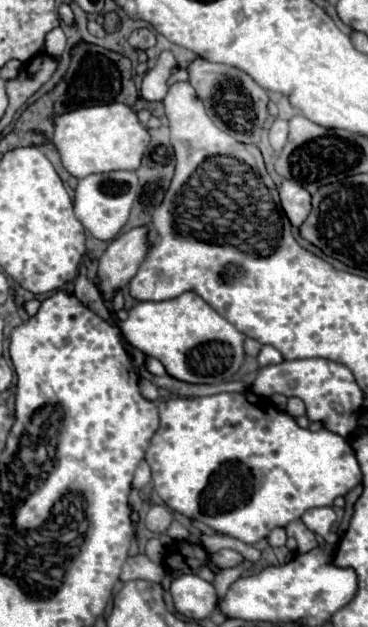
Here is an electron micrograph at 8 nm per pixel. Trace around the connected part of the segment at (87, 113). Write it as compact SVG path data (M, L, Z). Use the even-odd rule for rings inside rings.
M110 103L110 105L82 107L82 109L74 109L70 113L58 115L54 119L52 143L58 149L66 171L76 179L82 179L92 173L138 169L144 157L144 149L150 143L150 135L128 105Z

